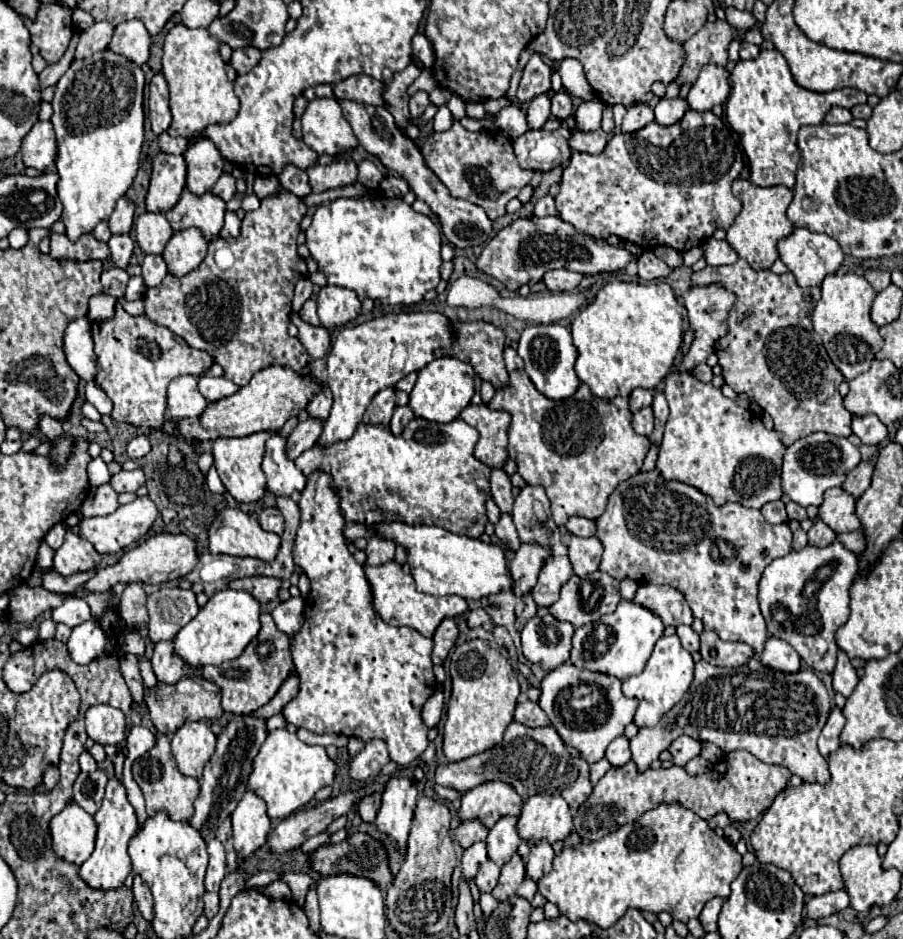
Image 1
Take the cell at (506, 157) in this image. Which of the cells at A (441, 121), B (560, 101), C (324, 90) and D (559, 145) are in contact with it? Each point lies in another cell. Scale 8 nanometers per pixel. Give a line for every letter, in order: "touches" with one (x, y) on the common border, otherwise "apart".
A: touches (446, 129)
B: apart
C: apart
D: touches (517, 160)

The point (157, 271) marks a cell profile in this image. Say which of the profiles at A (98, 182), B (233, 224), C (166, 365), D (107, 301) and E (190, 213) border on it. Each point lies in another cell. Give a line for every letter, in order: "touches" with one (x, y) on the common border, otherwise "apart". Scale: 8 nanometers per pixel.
A: apart
B: apart
C: apart
D: apart
E: apart

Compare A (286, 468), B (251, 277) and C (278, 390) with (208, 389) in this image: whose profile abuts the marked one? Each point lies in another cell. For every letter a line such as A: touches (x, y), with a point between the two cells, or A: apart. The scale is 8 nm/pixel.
A: apart
B: touches (231, 380)
C: touches (225, 397)

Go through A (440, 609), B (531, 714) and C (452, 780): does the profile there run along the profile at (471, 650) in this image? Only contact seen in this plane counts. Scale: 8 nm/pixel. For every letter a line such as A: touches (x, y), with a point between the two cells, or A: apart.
A: apart
B: touches (514, 711)
C: touches (486, 749)

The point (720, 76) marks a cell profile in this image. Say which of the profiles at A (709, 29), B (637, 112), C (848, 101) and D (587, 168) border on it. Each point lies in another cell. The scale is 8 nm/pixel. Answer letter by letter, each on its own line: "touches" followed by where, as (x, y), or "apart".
A: touches (705, 65)
B: apart
C: touches (730, 87)
D: touches (699, 111)

